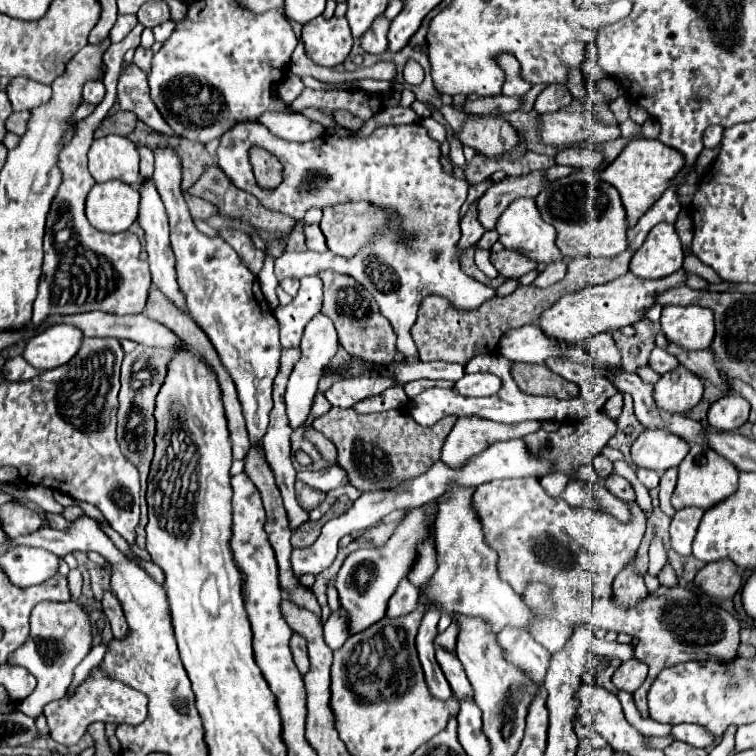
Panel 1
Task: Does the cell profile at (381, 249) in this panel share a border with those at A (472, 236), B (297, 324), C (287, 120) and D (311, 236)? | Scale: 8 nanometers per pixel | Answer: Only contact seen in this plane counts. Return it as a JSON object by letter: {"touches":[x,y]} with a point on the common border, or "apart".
{"A":{"touches":[457,238]},"B":{"touches":[308,275]},"C":{"touches":[283,137]},"D":{"touches":[317,252]}}

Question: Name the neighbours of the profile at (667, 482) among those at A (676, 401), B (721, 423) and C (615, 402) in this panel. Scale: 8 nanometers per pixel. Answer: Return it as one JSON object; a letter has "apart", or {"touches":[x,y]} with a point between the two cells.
{"A":"apart","B":"apart","C":"apart"}

